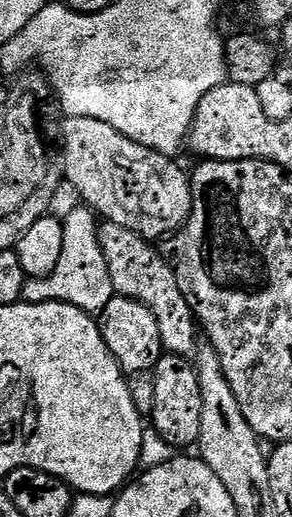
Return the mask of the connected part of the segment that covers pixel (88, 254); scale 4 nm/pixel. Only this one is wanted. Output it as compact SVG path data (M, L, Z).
M80 208L71 210L67 215L64 214L63 255L59 255L55 271L51 271L51 275L46 277L30 277L26 280L21 296L28 304L62 301L79 307L87 314L97 315L115 296L111 275L107 271L107 259L99 243L99 218L92 209Z

